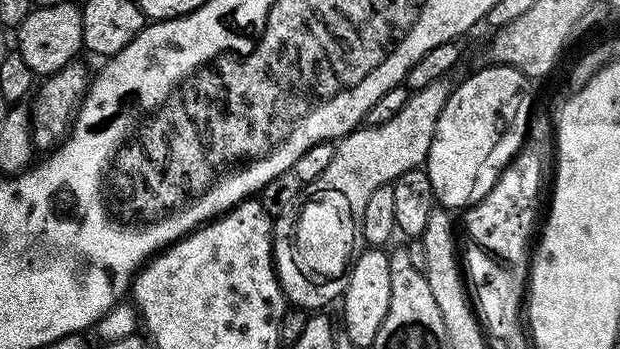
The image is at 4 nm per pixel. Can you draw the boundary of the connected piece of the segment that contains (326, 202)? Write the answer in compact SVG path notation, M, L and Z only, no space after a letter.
M446 79L434 80L420 92L411 92L405 106L400 112L393 114L393 118L389 118L389 122L360 126L355 131L348 132L335 144L335 153L329 166L325 166L325 170L321 170L321 174L316 180L302 185L299 197L295 200L293 207L280 219L284 220L280 224L278 221L273 228L275 273L288 305L299 310L304 310L303 308L323 310L326 309L323 308L326 304L331 304L334 300L336 303L347 291L347 278L353 263L351 247L355 244L354 238L351 237L351 231L354 228L356 231L357 218L362 217L365 202L369 202L369 194L373 194L373 190L377 190L377 186L394 182L405 170L418 168L426 161L439 115L447 105L447 99L451 96L452 85L447 83Z

